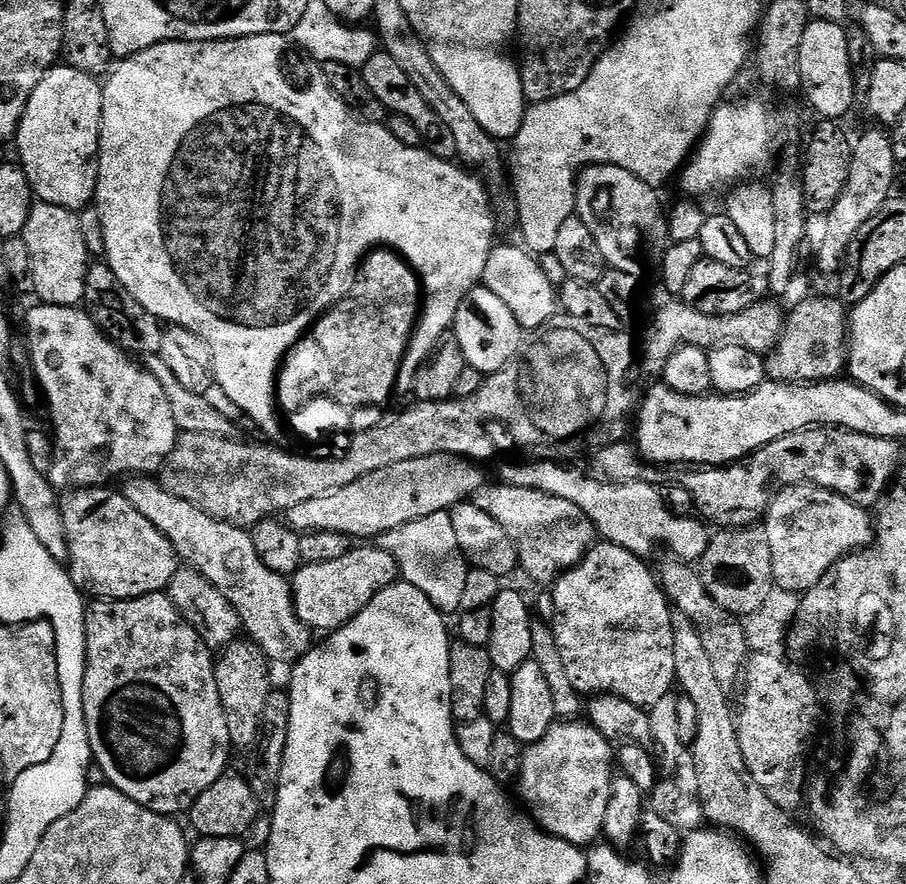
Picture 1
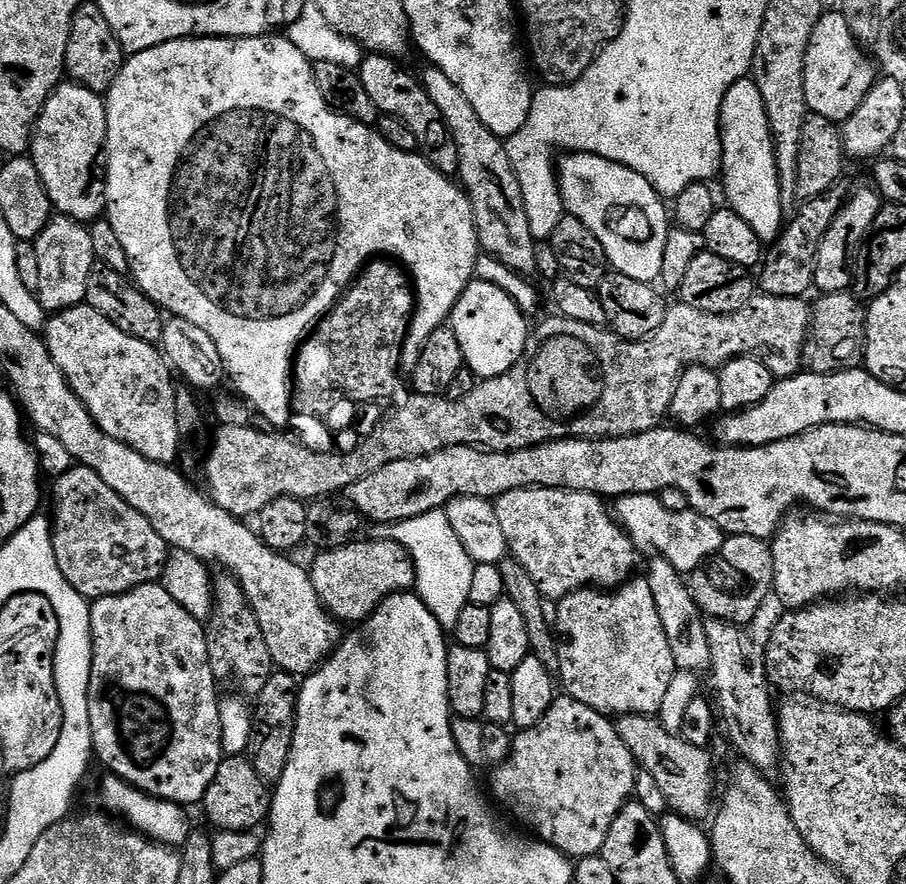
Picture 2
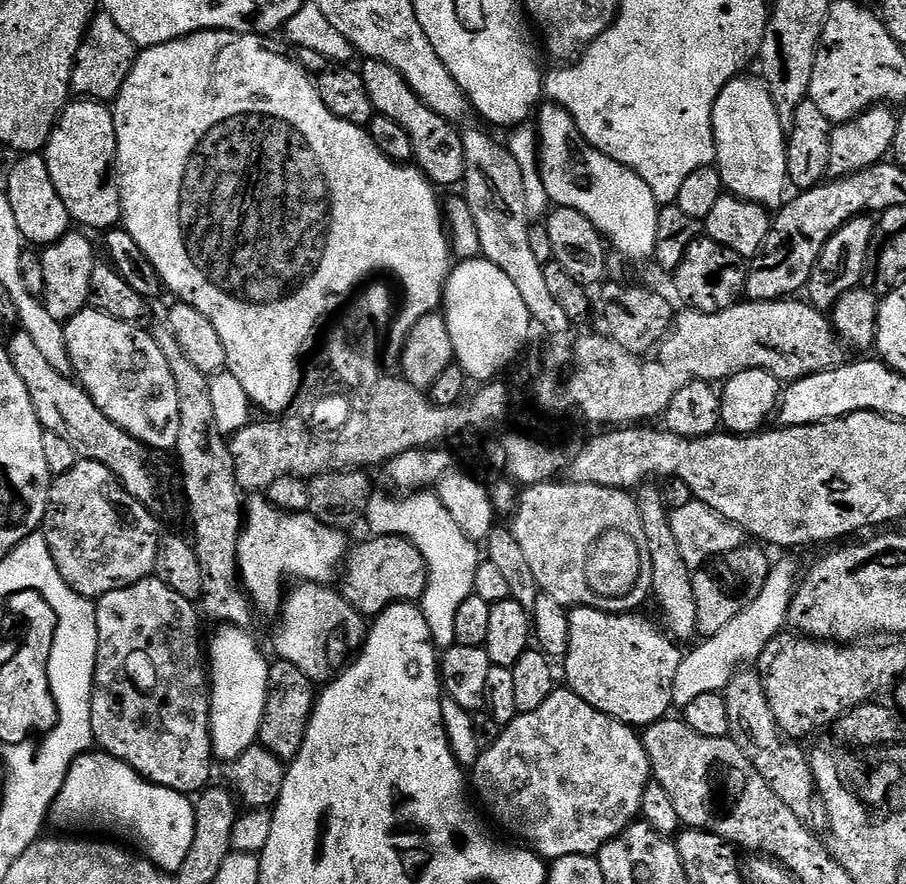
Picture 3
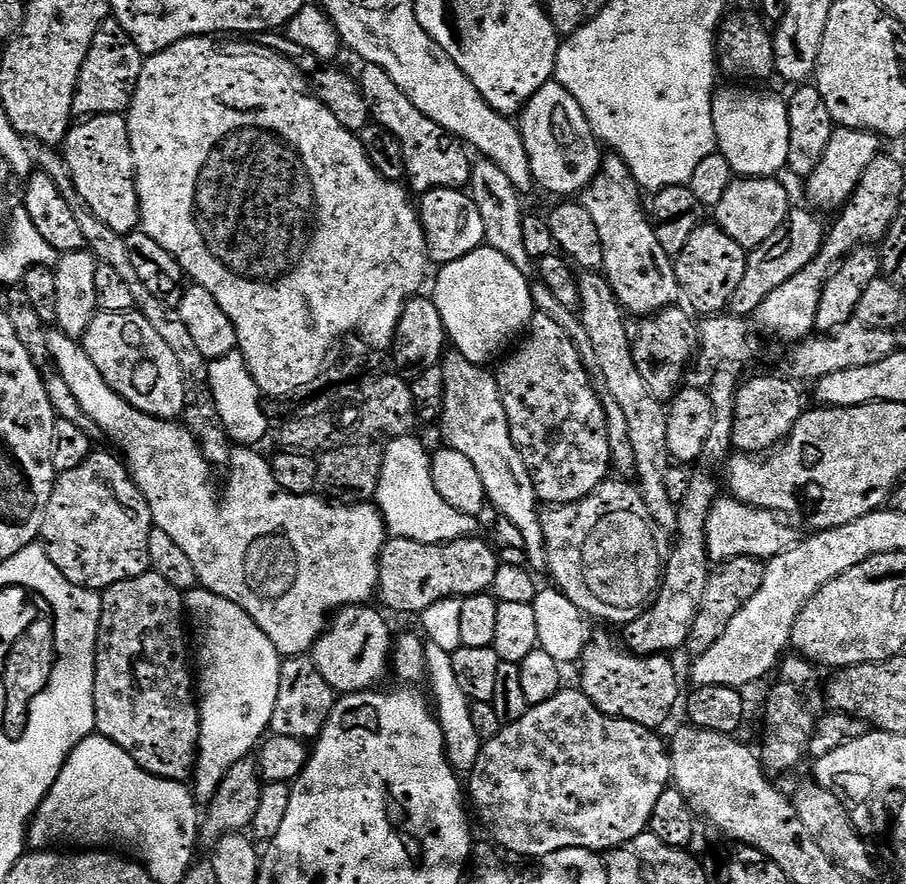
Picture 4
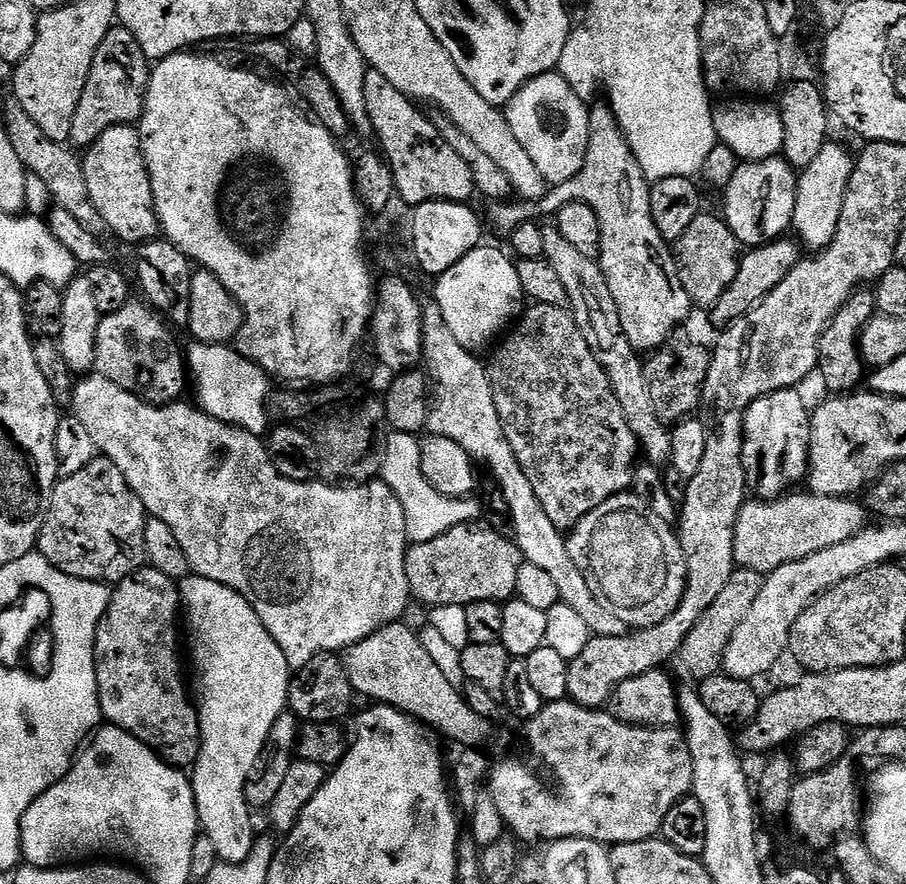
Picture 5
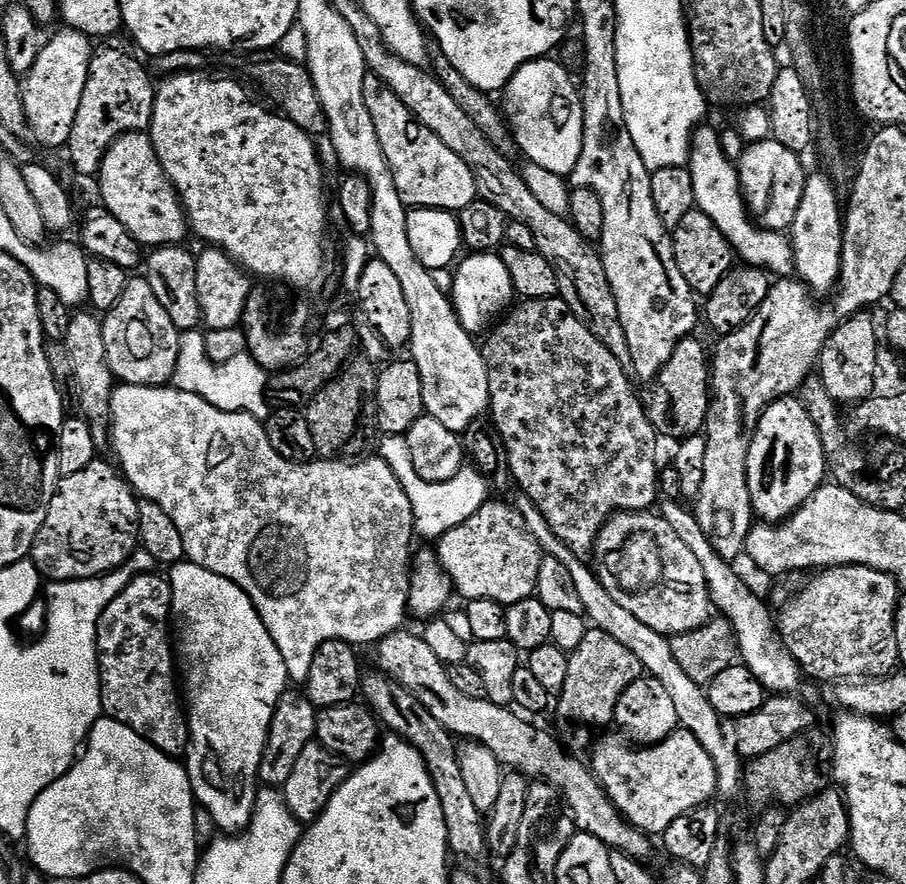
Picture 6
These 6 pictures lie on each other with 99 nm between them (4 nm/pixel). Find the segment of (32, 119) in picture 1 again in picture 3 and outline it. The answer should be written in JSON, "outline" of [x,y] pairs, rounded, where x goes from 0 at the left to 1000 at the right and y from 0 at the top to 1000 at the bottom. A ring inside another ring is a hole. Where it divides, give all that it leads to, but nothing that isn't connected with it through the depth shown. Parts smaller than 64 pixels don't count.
{"outline":[[[96,111],[76,115],[46,175],[55,192],[55,206],[60,206],[60,215],[64,215],[68,229],[73,229],[73,238],[85,255],[94,253],[88,255],[94,259],[123,260],[134,252],[135,224],[126,198],[128,148],[124,124],[118,117]]]}

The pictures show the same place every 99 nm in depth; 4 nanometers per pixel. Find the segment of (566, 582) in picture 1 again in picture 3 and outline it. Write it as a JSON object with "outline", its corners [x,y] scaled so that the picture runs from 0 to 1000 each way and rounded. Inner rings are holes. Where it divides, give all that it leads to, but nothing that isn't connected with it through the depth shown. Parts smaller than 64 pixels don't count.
{"outline":[[[666,687],[631,688],[628,699],[627,736],[620,743],[623,765],[626,777],[631,779],[638,790],[642,790],[656,803],[669,808],[688,819],[696,819],[703,826],[711,826],[716,820],[734,813],[737,804],[743,804],[742,782],[744,762],[748,762],[752,734],[746,734],[741,718],[724,712],[724,706],[702,692],[669,692]]]}

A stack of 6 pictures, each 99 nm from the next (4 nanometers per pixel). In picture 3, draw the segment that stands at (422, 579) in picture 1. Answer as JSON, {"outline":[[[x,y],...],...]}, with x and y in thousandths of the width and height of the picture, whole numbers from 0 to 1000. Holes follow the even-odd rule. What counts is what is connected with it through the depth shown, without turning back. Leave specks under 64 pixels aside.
{"outline":[[[480,555],[457,557],[440,563],[433,561],[412,560],[406,568],[404,593],[417,606],[445,606],[466,627],[472,645],[472,663],[466,675],[466,691],[482,734],[497,733],[503,727],[501,698],[506,695],[506,686],[510,686],[510,681],[514,681],[514,676],[523,670],[523,654],[532,637],[531,621],[529,624],[525,621],[529,620],[526,612],[520,611],[506,595],[506,590],[497,586],[492,572],[488,572]]]}

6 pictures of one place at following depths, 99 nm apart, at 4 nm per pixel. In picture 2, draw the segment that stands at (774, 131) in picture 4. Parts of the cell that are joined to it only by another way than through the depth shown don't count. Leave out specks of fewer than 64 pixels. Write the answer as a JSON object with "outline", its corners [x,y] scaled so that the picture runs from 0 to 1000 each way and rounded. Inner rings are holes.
{"outline":[[[833,89],[816,90],[806,97],[806,102],[801,102],[795,126],[795,160],[795,188],[802,234],[817,243],[819,251],[823,251],[823,256],[837,265],[840,274],[855,274],[868,252],[868,236],[861,223],[861,202],[850,138],[841,115],[841,102]]]}

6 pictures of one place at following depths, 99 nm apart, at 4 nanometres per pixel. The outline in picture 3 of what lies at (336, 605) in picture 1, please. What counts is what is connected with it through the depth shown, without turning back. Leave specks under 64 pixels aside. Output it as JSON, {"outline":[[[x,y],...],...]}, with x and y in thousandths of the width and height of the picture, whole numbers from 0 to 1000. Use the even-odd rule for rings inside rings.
{"outline":[[[412,605],[409,610],[387,621],[379,648],[377,673],[403,699],[418,697],[432,683],[462,680],[472,663],[472,645],[468,632],[453,612],[445,606]]]}

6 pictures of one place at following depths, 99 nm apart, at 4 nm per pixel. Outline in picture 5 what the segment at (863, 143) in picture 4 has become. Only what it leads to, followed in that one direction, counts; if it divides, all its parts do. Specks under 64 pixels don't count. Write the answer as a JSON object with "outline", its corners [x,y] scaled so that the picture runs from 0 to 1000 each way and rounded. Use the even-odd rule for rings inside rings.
{"outline":[[[915,161],[903,170],[894,188],[882,191],[873,261],[891,284],[893,281],[893,286],[906,285],[921,274],[921,265],[925,265],[925,247],[929,247],[929,229],[934,229],[934,215],[944,187],[942,173],[936,173],[927,163]]]}

